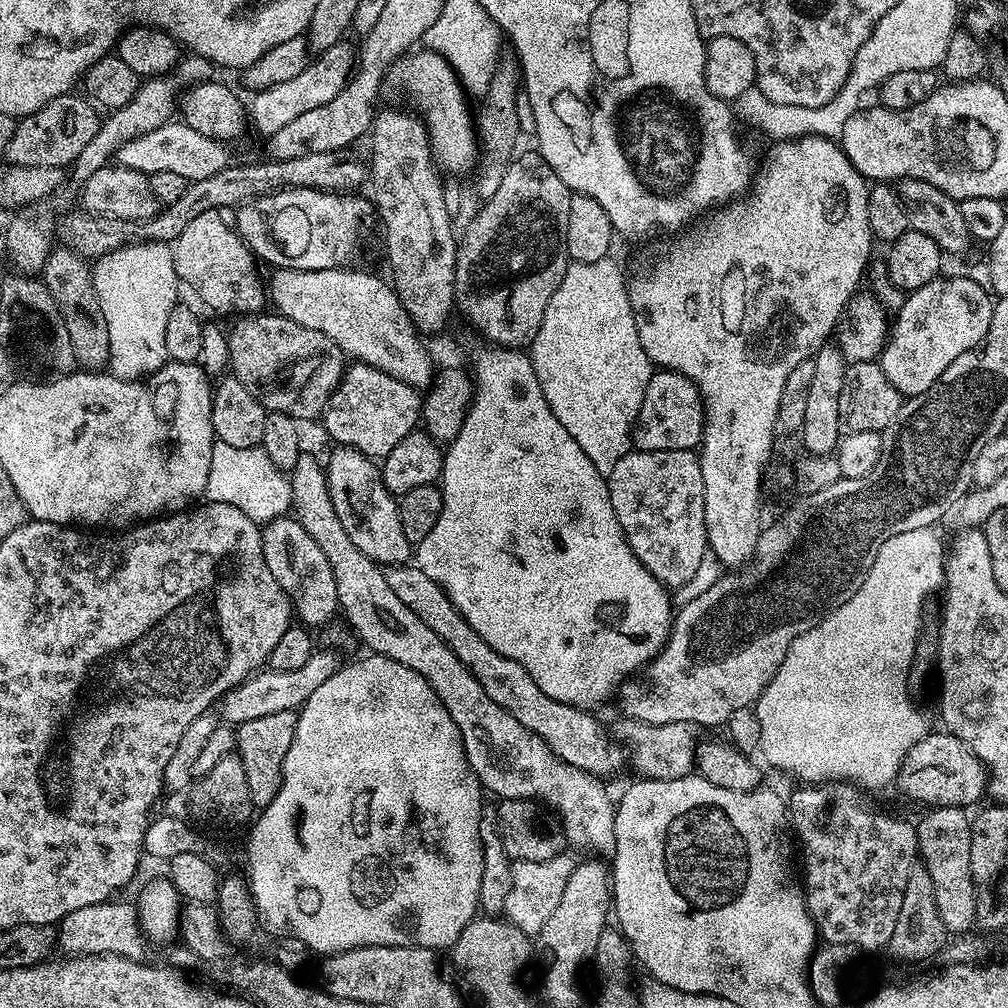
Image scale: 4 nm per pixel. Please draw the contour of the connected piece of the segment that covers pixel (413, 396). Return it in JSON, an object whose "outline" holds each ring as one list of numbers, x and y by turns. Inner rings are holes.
{"outline":[[352,362,345,367,340,385,330,394,322,421,333,445,353,448,363,456,383,458,406,434,417,431,421,403,421,393,406,382,369,364]]}

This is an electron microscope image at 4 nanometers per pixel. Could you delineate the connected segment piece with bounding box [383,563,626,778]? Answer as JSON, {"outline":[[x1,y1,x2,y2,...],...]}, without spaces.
{"outline":[[411,563,388,566,383,571,386,582,390,582,390,590,394,590,394,594,398,594,398,598,402,598,402,602,406,602,406,606,410,606,410,610,414,610,414,614,418,614,418,618,422,618,422,622,426,622,426,626,430,626,430,630,434,630,434,634,438,634,438,638,442,638,442,642,446,642,446,646,450,646,450,650,454,650,458,662,462,662,462,666,466,666,466,670,470,670,474,674,474,678,478,678,482,690,486,690,486,694,490,694,490,698,494,698,494,702,498,702,498,706,502,706,502,710,506,710,506,714,514,714,514,718,518,718,518,722,522,722,522,726,526,726,526,730,538,734,538,738,542,738,542,742,546,742,546,746,550,746,550,750,554,750,554,754,558,754,558,758,562,758,562,762,576,766,578,770,588,772,591,776,601,778,609,778,608,776,614,775,623,764,625,767,625,749,613,739,609,729,607,732,592,717,595,715,591,711,566,706,566,702,554,702,554,698,550,698,550,694,542,694,542,690,538,690,538,682,534,682,534,678,530,678,530,674,526,674,526,670,522,670,522,666,518,666,518,662,514,662,514,658,506,658,502,654,498,654,498,650,494,650,494,646,490,646,490,642,482,642,482,634,478,634,474,630,474,626,470,626,470,622,466,622,466,618,454,606,454,602,446,594,444,587,434,582,434,578,426,578,426,574,422,574,422,570]]}

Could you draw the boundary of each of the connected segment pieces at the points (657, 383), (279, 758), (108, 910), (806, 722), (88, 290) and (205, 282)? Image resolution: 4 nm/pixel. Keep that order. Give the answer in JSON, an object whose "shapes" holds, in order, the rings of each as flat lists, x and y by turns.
{"shapes":[[[667,370,653,371,650,382,646,386,646,394,642,398,642,406,638,410,638,418,632,426,632,443,641,452,657,452,658,450,693,450,699,449,704,438,704,400,696,384,677,372]],[[281,710,278,714,266,714,262,718,253,718,250,722,239,725,235,729,235,755,242,762,242,770,246,770,246,786,250,786,252,807,262,810,278,798,278,790,284,777,286,754,290,751,290,742,294,742,297,713,293,710]],[[130,903,116,904,95,904,94,906,82,906,82,910,74,910,74,914,64,917,58,924,58,944,65,948,69,957,74,956,125,956,128,960,143,961,144,944,146,937,143,929,140,928,140,920,137,916,137,909]],[[935,527,906,530,906,534,894,534,894,538,886,538,886,542,882,542,882,546,878,550,878,558,874,558,874,566,870,566,870,570,864,575,864,581,858,594,854,594,854,598,850,598,845,604,839,604,833,612,828,613,823,620,819,620,813,628,806,630,806,634,794,638,790,650,786,650,786,658,782,658,782,666,778,666,778,674,774,674,774,678,766,686,766,690,760,695,758,701,758,711,762,722,760,748,764,750,768,748,770,767,777,768,778,771,800,780,796,782,805,782,810,786,825,782,855,782,865,789,884,788,895,781,908,751,928,735,930,725,928,725,927,718,924,717,923,710,912,705,911,690,913,691,913,689,910,687,910,673,916,647,922,635,920,619,924,616,924,603,927,602,928,595,936,587,939,589,944,584,946,544,945,541,944,544,940,541,940,536,936,531]],[[71,246,53,247,45,260,42,271,44,287,50,290,58,306,58,314,70,334,70,346,74,346,74,358,84,370,97,370,108,364,110,334,106,330,106,318,102,318,102,306,98,306,98,294,92,285,89,261]],[[219,211,207,212,194,218,194,222,186,225,186,230,178,234,178,238,171,241,172,257,174,258,174,270,176,279,188,284,200,295,200,300,208,308,213,308,216,312,236,312,232,314,260,314,265,311,266,304,266,284,256,273,258,261,253,256,247,244,244,243,240,233,236,231,231,223,223,220]]]}

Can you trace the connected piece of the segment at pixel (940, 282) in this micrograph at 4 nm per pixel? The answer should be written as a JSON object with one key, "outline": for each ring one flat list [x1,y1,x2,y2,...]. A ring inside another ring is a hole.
{"outline":[[944,274,907,293,905,304,891,321,888,342,878,357,881,370,901,397,930,390,958,354,966,354,966,350,984,341,986,330,990,330,994,300,989,289,981,284,968,276]]}

